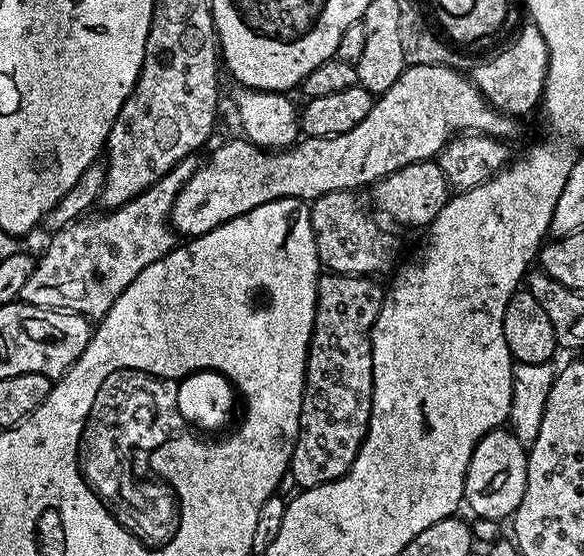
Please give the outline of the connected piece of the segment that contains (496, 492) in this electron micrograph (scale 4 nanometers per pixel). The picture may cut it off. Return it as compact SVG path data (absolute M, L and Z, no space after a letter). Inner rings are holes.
M500 428L486 434L469 460L463 489L466 509L471 509L479 518L510 519L521 504L521 496L525 496L527 452L528 447L520 444L510 429Z

